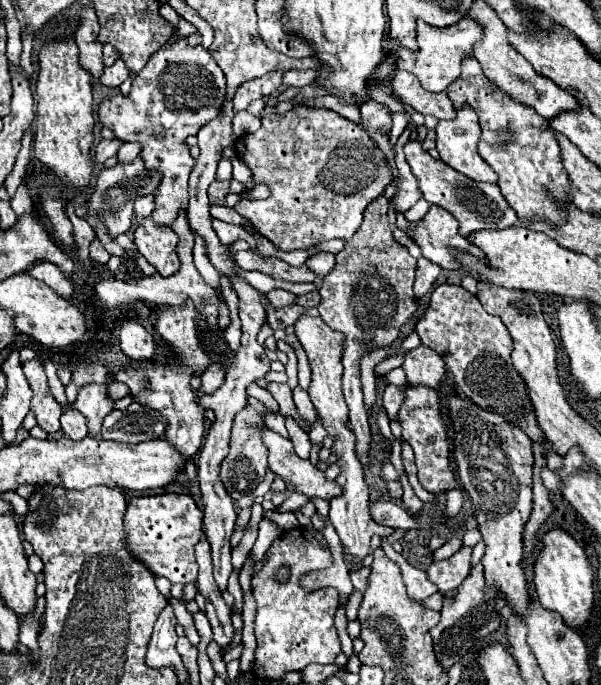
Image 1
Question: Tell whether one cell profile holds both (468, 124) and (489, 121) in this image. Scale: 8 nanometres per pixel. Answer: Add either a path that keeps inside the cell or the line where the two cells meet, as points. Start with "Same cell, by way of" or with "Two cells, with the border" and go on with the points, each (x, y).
Two cells, with the border (456, 109), (463, 107), (466, 103), (478, 115), (481, 128), (478, 152), (485, 162)

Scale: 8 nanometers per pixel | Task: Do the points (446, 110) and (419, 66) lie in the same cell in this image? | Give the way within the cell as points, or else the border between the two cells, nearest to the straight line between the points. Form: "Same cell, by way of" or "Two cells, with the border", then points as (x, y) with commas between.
Two cells, with the border (395, 69), (410, 72), (410, 74), (416, 76), (420, 81), (421, 87), (424, 90), (428, 90), (428, 92), (438, 93), (446, 91)

